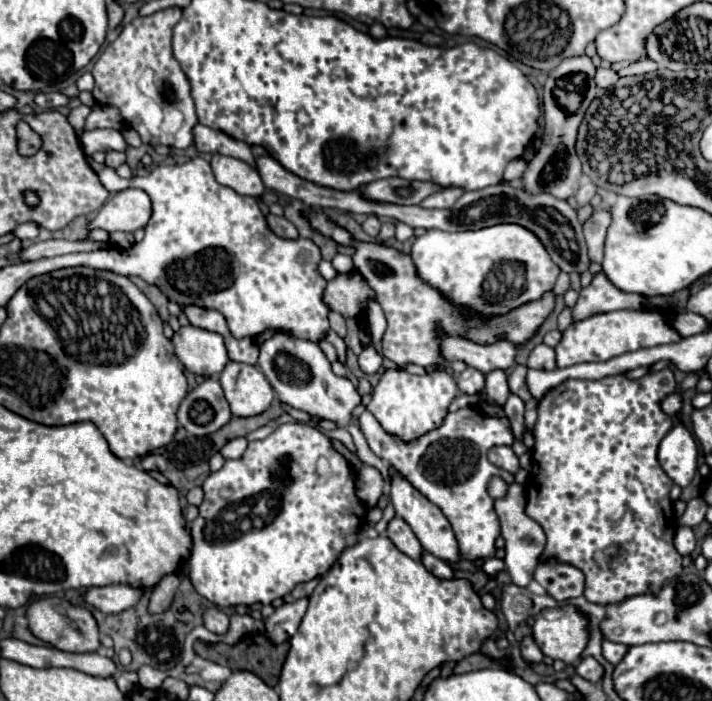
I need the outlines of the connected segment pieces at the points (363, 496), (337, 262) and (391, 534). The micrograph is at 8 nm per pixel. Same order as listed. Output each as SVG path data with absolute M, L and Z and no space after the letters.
M365 466L357 472L357 480L355 480L355 492L357 492L357 498L361 500L363 506L367 508L373 508L379 500L379 496L383 494L383 476L379 474L379 470L371 468L371 466Z
M337 254L333 260L331 260L333 268L337 272L353 272L353 264L351 264L351 256L347 254Z
M395 516L395 518L389 522L389 526L387 526L387 538L389 538L401 552L405 552L407 556L419 560L423 548L421 548L421 544L419 544L417 536L413 534L413 530L407 526L407 522L405 522L403 518Z

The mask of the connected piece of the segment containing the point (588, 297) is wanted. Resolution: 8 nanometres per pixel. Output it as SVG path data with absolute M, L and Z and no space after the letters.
M603 272L593 274L593 280L587 288L581 288L579 300L573 308L575 320L589 318L597 312L611 312L611 310L623 310L623 308L633 308L639 310L643 308L643 296L639 294L627 294L613 286L609 278Z

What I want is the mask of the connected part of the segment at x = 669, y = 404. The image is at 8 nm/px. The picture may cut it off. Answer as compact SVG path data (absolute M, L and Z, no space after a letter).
M675 392L675 394L669 394L669 396L661 402L661 410L663 410L665 414L669 414L669 416L677 414L679 408L681 408L681 396L679 396L677 392Z

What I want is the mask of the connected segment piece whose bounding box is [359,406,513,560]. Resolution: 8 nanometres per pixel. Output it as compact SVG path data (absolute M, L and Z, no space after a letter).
M475 406L461 408L457 412L449 412L439 428L429 430L423 438L415 438L415 442L399 442L395 434L387 434L369 410L359 416L359 426L369 448L379 458L387 460L393 470L405 476L423 496L439 506L455 532L463 558L475 560L491 558L495 554L495 538L501 534L501 528L493 508L493 498L487 494L487 484L493 476L501 476L507 484L511 484L513 474L491 464L487 460L487 452L493 446L513 446L509 418L487 416Z

